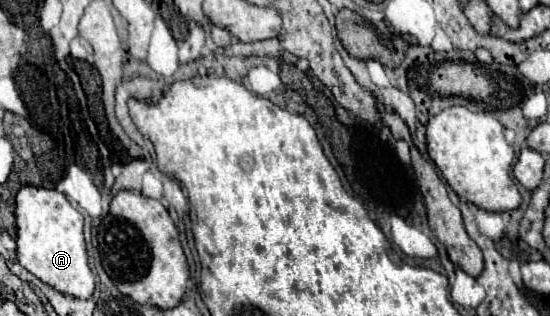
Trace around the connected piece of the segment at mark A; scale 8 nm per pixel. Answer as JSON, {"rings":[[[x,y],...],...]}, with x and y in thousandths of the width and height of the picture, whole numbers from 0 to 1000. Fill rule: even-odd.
{"rings":[[[44,589],[29,620],[29,810],[33,829],[113,930],[160,949],[171,924],[171,873],[160,848],[156,772],[149,747],[149,677],[105,601]]]}

